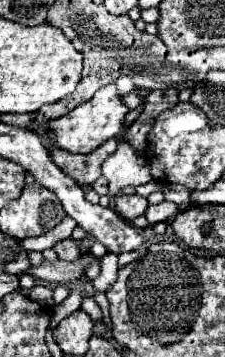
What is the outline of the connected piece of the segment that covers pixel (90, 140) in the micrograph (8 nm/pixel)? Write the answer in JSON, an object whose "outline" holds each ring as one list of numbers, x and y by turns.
{"outline":[[114,83,98,89,94,97,82,105,78,105,68,115,54,119,48,123,48,129,54,133,54,145,70,151,70,153,90,153,102,141,108,141,124,131,124,117,128,113,128,107,122,101,122,95,118,95,118,89]]}

